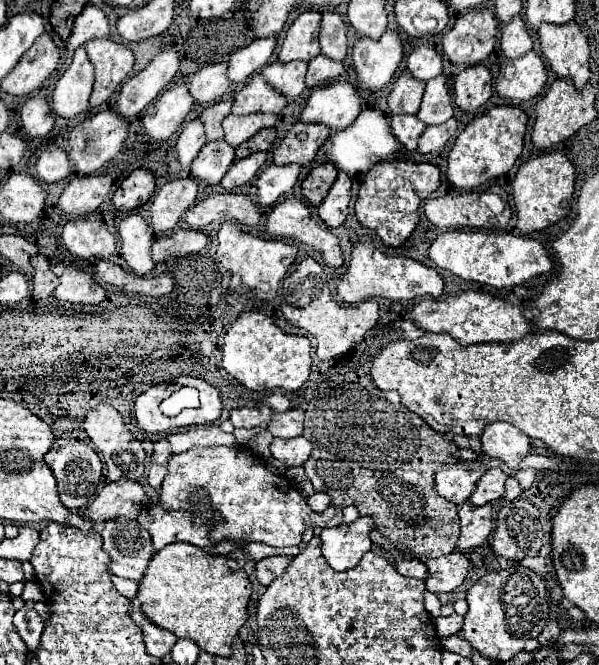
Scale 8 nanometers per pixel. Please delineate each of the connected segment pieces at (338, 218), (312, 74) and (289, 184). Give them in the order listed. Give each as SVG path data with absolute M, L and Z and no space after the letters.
M340 172L334 186L330 188L328 196L322 200L318 206L318 216L326 222L326 226L342 226L342 222L348 216L348 206L350 206L350 176L346 172Z
M324 54L312 58L308 62L308 74L306 74L306 86L316 88L332 78L338 78L344 72L344 64L332 58L326 58Z
M270 164L256 180L260 206L272 206L280 196L290 192L298 182L298 176L300 176L298 164L288 164L288 166Z

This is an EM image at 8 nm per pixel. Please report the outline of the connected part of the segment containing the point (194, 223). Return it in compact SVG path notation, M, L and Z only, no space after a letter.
M210 194L202 202L194 204L186 212L190 228L200 230L212 222L234 220L246 226L256 226L260 220L260 208L248 194Z

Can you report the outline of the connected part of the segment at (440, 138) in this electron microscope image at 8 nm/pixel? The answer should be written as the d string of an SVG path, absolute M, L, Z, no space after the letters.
M450 118L448 122L438 124L438 126L426 126L418 142L418 152L428 154L428 152L440 150L452 138L454 132L456 132L456 118Z

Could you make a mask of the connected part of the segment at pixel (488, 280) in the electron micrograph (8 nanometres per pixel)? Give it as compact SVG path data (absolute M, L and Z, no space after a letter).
M452 230L440 234L430 246L430 260L458 278L488 284L494 288L512 288L528 282L534 276L542 276L554 270L548 250L532 238L514 234L486 234L486 232L464 232Z

